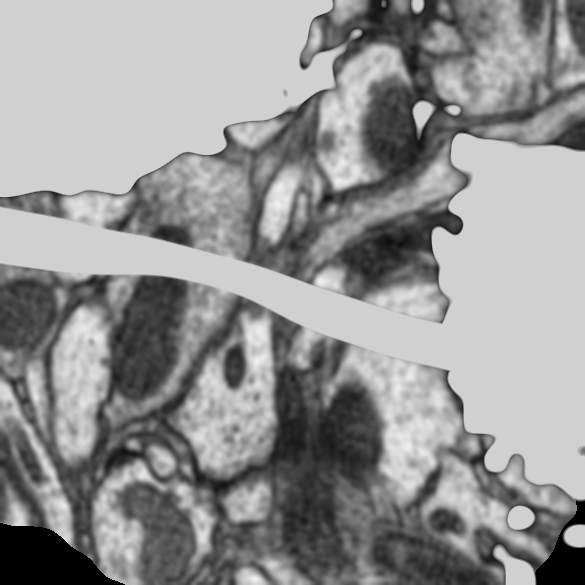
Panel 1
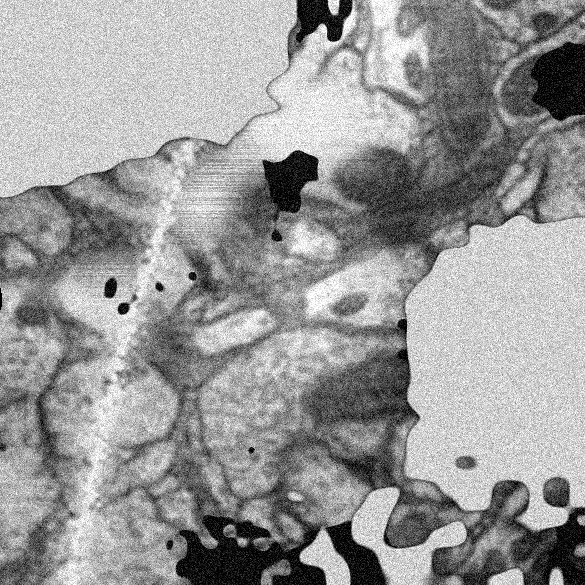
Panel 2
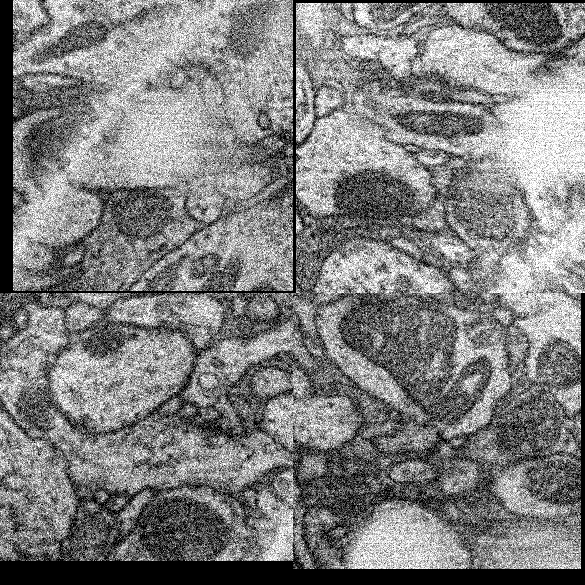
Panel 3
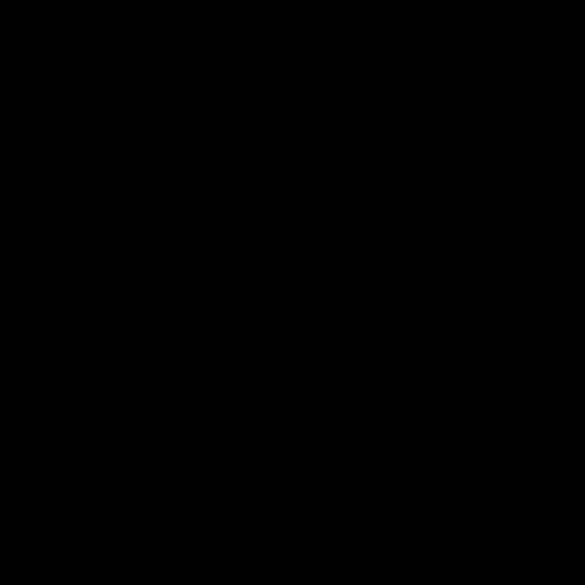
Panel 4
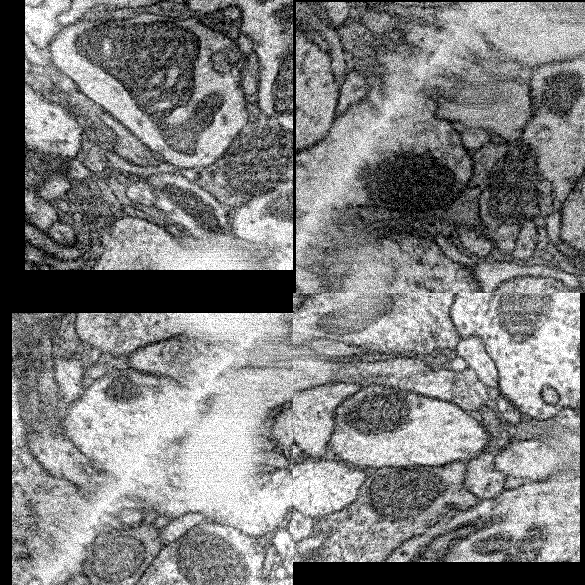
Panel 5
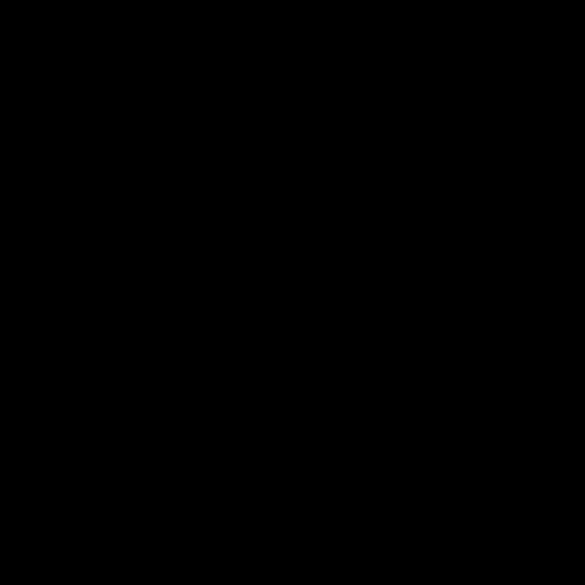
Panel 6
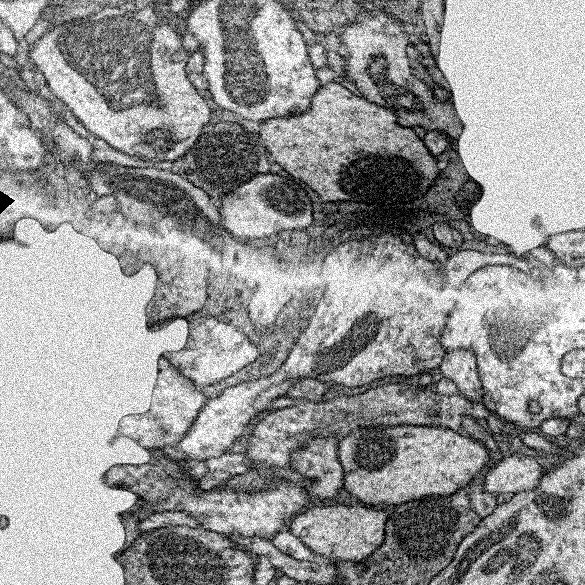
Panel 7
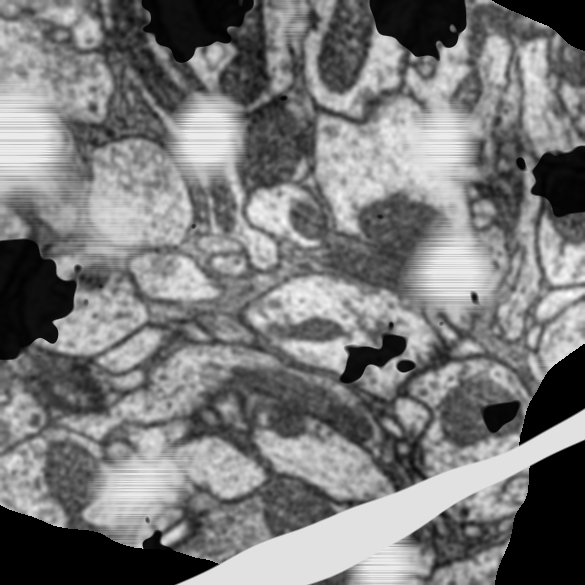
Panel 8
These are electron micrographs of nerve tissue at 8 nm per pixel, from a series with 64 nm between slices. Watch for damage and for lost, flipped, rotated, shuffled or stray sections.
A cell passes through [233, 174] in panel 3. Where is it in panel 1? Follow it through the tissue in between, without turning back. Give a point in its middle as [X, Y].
[38, 397]

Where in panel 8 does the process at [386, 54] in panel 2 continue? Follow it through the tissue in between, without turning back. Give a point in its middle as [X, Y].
[472, 63]

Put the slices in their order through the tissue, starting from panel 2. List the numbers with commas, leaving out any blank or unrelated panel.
2, 1, 8, 7, 5, 3

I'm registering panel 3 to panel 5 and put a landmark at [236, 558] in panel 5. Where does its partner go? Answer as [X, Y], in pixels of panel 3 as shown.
[206, 520]

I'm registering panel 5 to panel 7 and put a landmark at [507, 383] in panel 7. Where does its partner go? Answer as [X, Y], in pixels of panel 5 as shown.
[522, 370]

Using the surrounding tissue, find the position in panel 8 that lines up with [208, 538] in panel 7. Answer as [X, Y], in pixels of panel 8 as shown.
[100, 450]

